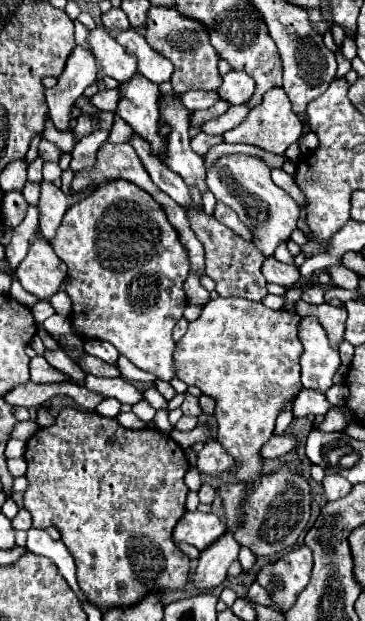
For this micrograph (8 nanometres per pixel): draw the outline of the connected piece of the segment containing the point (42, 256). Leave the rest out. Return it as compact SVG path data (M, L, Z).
M40 236L32 242L28 256L16 268L16 276L26 292L34 294L38 300L50 300L66 278L66 264L56 258L48 240Z

